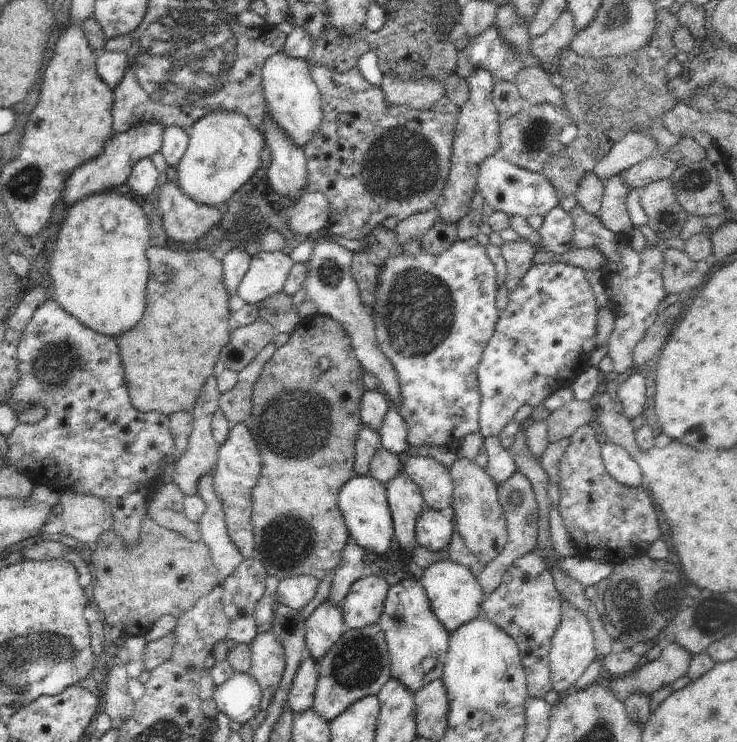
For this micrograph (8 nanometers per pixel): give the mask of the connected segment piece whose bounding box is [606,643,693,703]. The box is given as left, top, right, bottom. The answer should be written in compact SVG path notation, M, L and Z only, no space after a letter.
M676 643L666 645L662 649L660 657L656 660L649 661L636 672L632 671L622 678L614 678L606 688L624 703L635 693L642 693L649 698L662 686L671 685L682 678L687 673L693 656Z

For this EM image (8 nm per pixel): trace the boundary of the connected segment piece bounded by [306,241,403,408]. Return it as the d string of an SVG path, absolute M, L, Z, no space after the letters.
M324 241L317 244L308 261L310 271L306 280L306 298L315 302L318 313L332 317L344 327L344 330L351 336L356 358L366 371L378 377L389 402L398 408L403 405L399 376L391 360L378 348L376 327L371 310L360 301L360 289L353 277L351 269L353 256L352 251L336 242Z

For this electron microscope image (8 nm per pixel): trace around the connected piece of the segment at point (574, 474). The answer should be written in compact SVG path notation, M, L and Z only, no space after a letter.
M595 423L581 426L569 437L570 444L559 460L559 511L568 532L571 534L579 554L587 559L605 560L618 564L625 558L646 555L646 550L660 538L661 523L656 518L656 508L653 501L640 487L626 488L618 484L606 472L602 457L601 443L595 435Z

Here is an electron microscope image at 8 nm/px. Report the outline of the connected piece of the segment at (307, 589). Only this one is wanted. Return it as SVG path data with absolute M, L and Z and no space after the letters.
M296 575L281 579L274 594L276 600L300 611L316 594L319 580L310 575Z

